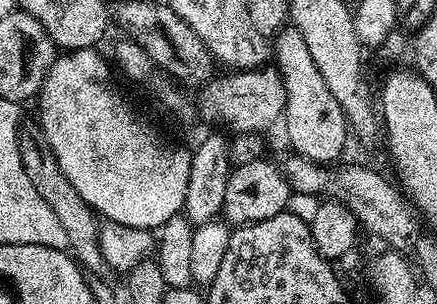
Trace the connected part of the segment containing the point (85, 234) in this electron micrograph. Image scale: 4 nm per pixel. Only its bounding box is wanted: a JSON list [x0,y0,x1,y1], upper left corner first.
[19,120,108,275]

